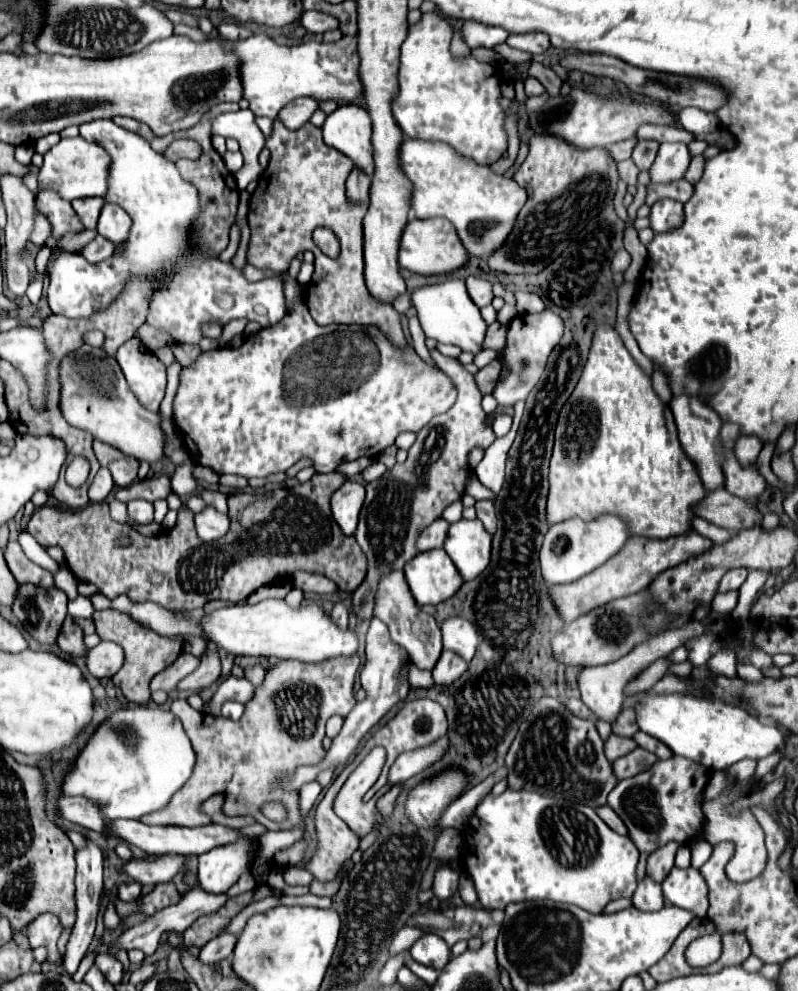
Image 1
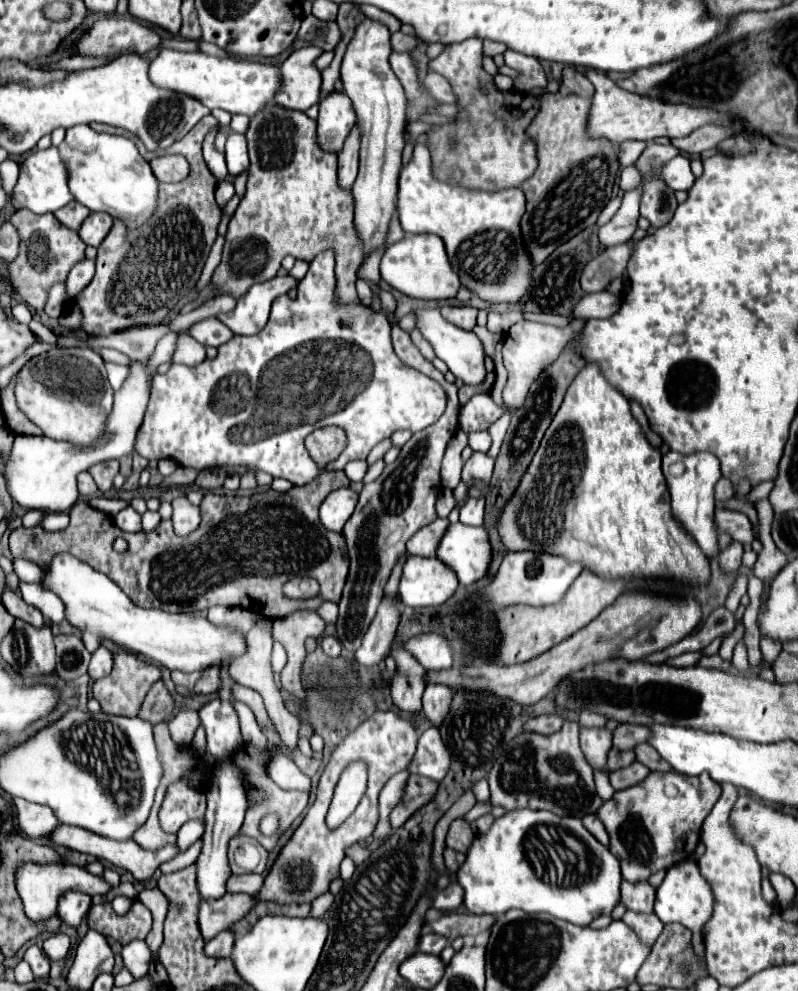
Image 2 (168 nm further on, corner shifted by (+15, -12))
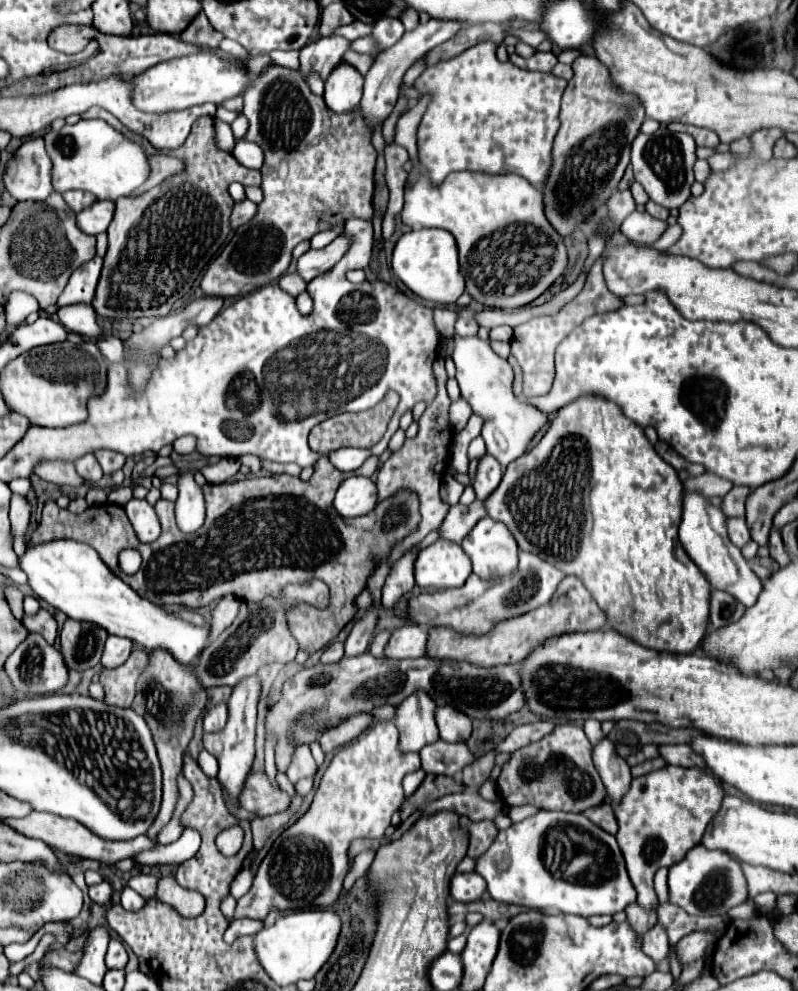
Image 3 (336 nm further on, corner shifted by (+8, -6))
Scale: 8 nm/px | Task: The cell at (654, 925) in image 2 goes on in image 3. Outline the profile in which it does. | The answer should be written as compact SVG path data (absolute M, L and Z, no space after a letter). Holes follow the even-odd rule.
M659 924L653 926L651 930L647 930L647 934L641 936L641 946L643 946L643 952L649 958L653 958L655 962L661 962L671 950L671 946L667 942L667 932Z

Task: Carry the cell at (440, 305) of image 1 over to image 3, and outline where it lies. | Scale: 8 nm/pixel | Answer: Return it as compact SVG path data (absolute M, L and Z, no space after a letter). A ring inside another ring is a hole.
M453 336L453 354L457 366L457 382L461 388L461 396L471 404L473 412L485 418L483 424L483 440L487 444L487 454L495 456L501 468L507 468L513 460L525 454L527 444L537 434L537 430L547 422L547 416L539 412L535 406L517 400L511 392L513 370L507 360L497 356L491 350L489 340L481 340L479 336Z

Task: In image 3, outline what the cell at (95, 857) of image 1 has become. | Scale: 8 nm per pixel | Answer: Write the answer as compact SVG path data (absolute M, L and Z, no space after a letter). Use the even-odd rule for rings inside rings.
M101 882L101 884L95 884L95 886L89 886L89 898L97 904L107 904L109 898L111 898L111 884L109 882Z

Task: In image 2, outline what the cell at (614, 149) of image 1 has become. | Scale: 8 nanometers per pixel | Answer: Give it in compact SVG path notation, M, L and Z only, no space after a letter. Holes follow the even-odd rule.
M624 140L618 148L618 156L620 156L620 164L622 166L630 166L636 162L636 156L646 148L644 140Z

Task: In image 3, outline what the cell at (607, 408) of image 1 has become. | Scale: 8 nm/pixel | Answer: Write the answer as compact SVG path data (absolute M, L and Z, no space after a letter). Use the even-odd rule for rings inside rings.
M583 396L563 406L541 442L511 462L499 488L487 498L487 514L503 522L519 548L533 552L565 574L575 574L607 614L611 628L659 652L693 652L709 626L711 582L683 550L677 528L681 522L683 484L619 406L597 396Z

